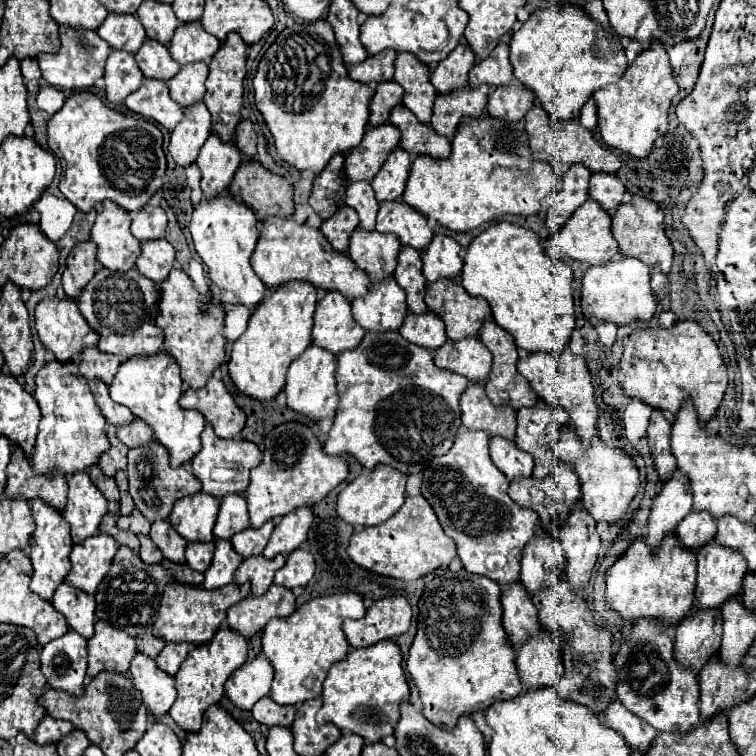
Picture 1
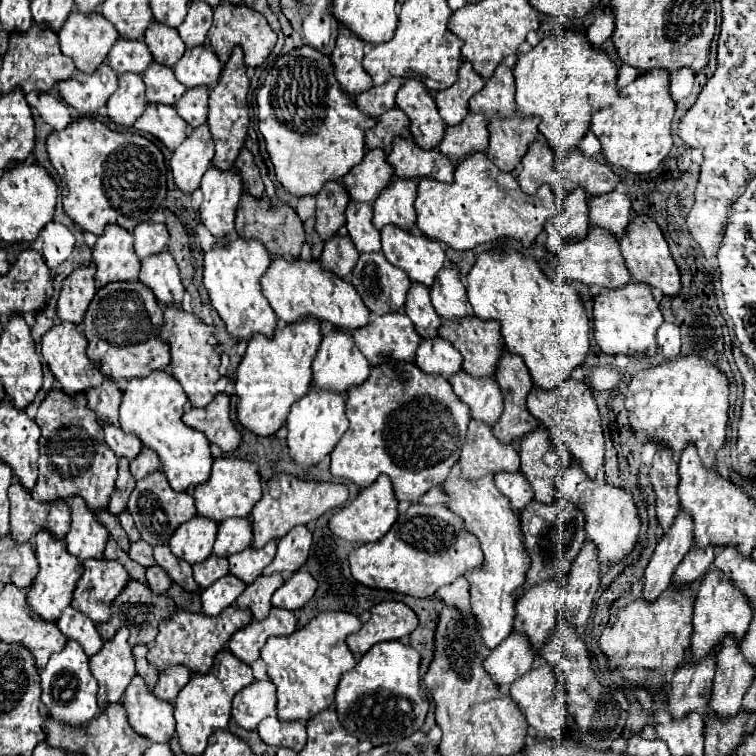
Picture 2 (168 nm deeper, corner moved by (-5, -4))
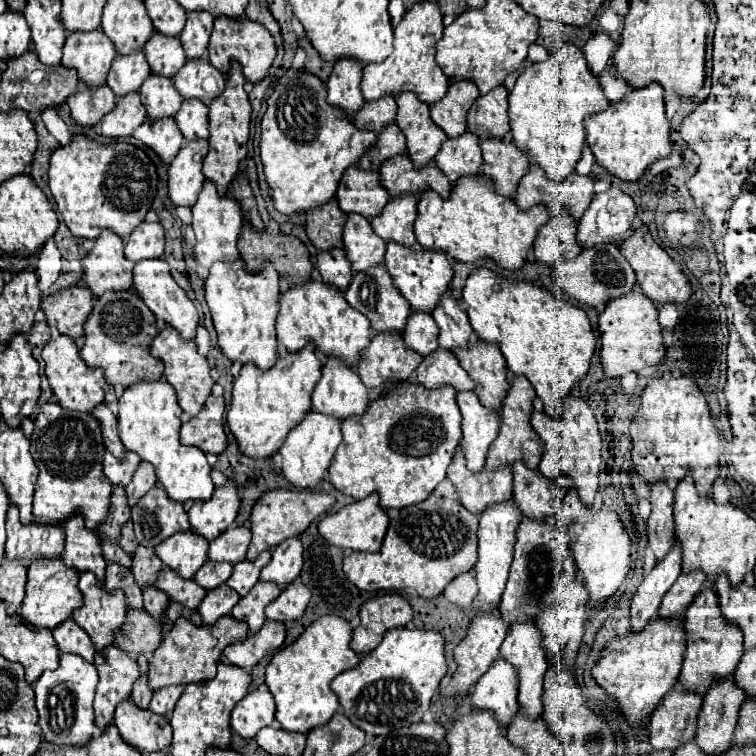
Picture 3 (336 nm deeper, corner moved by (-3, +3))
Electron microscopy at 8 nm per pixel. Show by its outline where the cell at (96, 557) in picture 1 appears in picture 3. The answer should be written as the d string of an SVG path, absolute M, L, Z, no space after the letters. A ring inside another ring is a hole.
M84 571L80 573L78 589L84 595L84 603L74 611L74 621L90 635L96 651L112 645L112 635L126 619L126 595L124 591L108 591L104 585L98 585L98 579Z

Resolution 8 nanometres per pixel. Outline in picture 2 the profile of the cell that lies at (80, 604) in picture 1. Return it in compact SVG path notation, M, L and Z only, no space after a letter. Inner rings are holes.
M72 606L62 612L62 618L56 622L56 626L68 640L78 642L88 656L94 656L102 648L102 638L96 632L96 626Z

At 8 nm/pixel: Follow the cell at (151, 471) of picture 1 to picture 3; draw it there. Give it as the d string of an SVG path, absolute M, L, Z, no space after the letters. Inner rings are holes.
M160 483L136 501L132 507L132 523L138 543L150 549L170 535L190 529L184 505L168 499L168 493Z

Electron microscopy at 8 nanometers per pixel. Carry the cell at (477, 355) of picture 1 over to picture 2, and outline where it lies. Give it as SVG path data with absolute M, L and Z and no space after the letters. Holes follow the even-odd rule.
M458 372L450 378L454 394L470 408L470 416L486 426L494 426L502 414L502 394L494 378L472 378L466 372Z

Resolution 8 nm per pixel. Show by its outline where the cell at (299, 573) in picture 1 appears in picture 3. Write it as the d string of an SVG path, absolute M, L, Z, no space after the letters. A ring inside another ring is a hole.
M292 581L282 589L282 593L266 607L266 617L274 621L298 619L306 611L310 601L310 589L300 581Z

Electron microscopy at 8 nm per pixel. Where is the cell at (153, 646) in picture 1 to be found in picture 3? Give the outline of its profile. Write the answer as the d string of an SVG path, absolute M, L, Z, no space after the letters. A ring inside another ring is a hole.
M138 655L138 665L140 665L140 677L134 683L132 699L134 699L134 703L138 703L138 707L148 707L150 697L152 697L152 689L148 685L148 659L146 659L146 655Z

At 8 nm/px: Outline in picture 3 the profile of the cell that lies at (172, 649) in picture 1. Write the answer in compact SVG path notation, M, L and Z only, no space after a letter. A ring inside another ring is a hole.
M168 685L168 687L156 689L150 701L150 709L160 715L168 715L174 709L176 701L180 699L182 691L184 691L184 685Z

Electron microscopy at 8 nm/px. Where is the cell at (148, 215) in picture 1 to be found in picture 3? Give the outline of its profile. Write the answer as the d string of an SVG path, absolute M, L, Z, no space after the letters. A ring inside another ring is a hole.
M142 221L128 237L124 255L130 261L140 259L154 259L164 253L164 227L160 223L146 223Z

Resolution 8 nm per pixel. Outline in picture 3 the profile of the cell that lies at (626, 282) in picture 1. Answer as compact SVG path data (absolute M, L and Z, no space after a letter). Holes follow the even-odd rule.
M630 291L622 297L610 299L598 317L600 333L600 359L606 377L622 377L628 371L642 371L644 367L656 367L662 363L666 349L662 345L662 327L658 323L658 309L640 291Z

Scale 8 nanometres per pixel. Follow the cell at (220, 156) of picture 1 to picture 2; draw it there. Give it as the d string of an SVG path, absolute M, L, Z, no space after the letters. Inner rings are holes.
M210 166L208 172L202 178L200 190L204 194L204 202L200 206L200 222L212 232L216 244L226 244L228 242L228 234L234 232L234 214L242 196L242 182L238 178L238 174L234 170L228 172L220 172L216 170L216 166Z

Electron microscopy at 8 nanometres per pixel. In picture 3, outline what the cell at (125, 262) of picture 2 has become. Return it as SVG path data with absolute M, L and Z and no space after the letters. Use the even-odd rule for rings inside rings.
M104 229L94 241L92 251L84 257L86 285L94 295L122 291L132 285L134 263L124 255L124 241L112 229Z

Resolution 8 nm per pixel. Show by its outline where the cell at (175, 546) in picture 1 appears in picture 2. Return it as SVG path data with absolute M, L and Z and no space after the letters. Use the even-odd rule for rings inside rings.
M156 546L154 548L154 560L170 576L170 580L176 582L178 586L182 586L184 590L190 590L190 592L200 590L200 586L192 578L192 566L186 564L186 562L182 562L182 560L178 560L170 552L168 546Z

